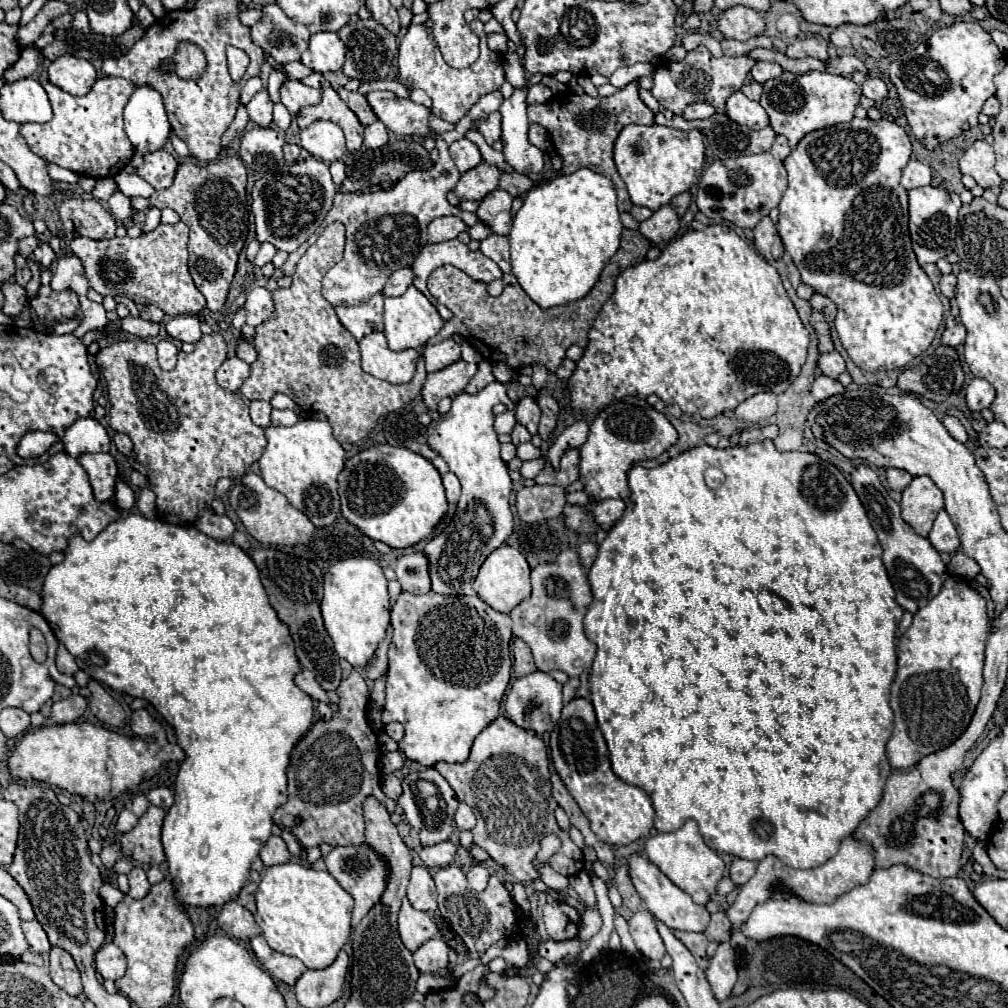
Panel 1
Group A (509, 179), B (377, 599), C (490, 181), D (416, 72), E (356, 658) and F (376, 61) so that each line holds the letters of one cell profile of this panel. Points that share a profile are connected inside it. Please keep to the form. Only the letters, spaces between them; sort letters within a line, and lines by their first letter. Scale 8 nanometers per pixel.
A
B E
C
D
F

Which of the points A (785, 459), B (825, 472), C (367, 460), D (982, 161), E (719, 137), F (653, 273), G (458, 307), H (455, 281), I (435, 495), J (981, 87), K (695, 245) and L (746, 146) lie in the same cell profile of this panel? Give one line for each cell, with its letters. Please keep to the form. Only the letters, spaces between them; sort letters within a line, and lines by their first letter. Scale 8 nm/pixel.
A B
C I
D
E L
F K
G H
J

